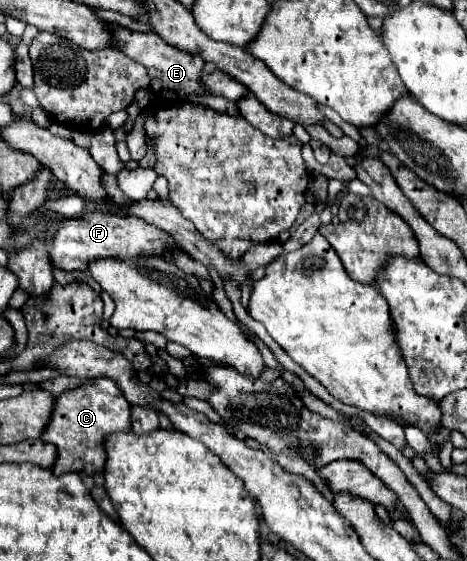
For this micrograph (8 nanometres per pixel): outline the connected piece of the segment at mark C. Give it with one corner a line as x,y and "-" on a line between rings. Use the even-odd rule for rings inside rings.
97,378
91,386
81,386
77,390
65,390
57,398
55,416
43,432
43,440
59,448
59,462
55,462
53,474
63,476
67,472
75,474
103,474
107,452
105,438
115,432
131,430
131,406
127,404
123,392
111,378

